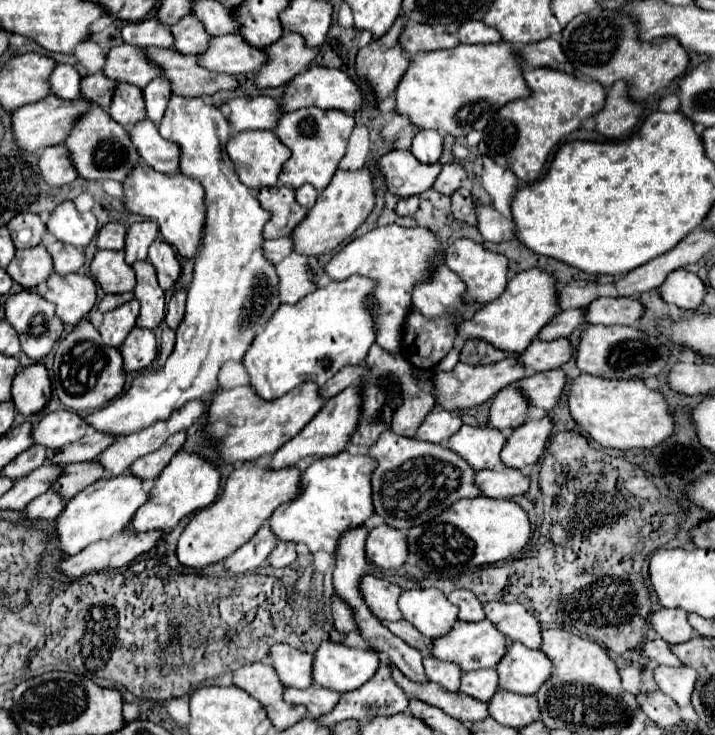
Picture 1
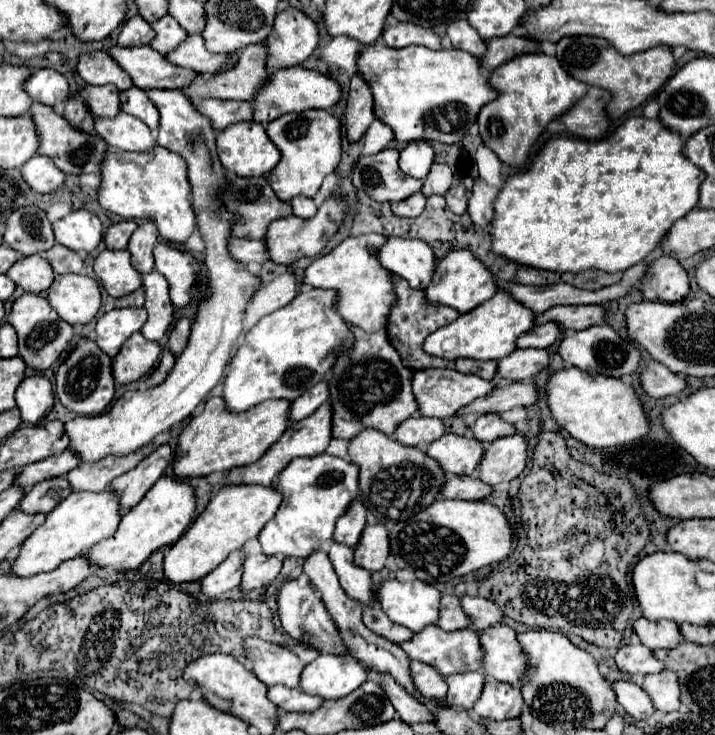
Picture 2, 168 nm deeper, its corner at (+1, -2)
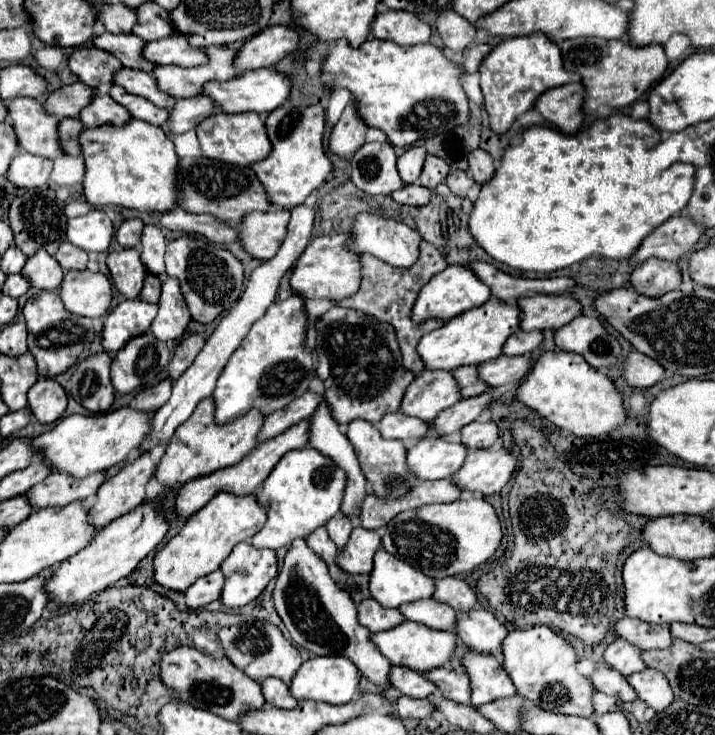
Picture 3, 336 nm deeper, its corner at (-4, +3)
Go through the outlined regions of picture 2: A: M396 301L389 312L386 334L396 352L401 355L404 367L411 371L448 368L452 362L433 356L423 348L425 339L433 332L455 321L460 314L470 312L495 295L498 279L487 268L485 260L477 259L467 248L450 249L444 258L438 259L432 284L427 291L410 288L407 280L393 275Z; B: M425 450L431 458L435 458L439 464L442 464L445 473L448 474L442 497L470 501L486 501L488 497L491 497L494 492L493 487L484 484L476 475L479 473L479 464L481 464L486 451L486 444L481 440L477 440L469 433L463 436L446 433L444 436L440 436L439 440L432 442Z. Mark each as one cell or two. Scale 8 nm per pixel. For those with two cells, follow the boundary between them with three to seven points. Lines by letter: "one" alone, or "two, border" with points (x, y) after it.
A: two, border (426, 291), (425, 296), (432, 303), (454, 307), (460, 313)
B: two, border (448, 475), (462, 475), (475, 475)

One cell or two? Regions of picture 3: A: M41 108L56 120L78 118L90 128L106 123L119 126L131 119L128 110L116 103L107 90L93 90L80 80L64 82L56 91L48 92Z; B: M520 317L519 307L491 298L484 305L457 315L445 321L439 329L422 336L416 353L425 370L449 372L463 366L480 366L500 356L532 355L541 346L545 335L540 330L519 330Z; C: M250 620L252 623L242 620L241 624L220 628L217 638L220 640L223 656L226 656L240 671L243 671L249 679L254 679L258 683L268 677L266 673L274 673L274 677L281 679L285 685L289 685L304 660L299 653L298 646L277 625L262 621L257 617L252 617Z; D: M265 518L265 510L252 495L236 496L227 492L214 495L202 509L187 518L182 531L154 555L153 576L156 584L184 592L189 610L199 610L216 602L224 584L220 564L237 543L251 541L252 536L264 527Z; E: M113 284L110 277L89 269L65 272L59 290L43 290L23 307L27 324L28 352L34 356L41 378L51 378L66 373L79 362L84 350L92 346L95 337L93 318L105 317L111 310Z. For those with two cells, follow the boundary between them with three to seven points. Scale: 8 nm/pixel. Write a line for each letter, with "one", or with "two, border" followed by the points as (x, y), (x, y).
A: two, border (93, 90), (87, 105), (79, 111), (77, 117)
B: two, border (518, 330), (514, 331), (504, 341), (500, 351), (501, 355)
C: one
D: two, border (218, 569), (200, 576), (184, 592)
E: two, border (58, 291), (62, 304), (70, 312), (92, 318)

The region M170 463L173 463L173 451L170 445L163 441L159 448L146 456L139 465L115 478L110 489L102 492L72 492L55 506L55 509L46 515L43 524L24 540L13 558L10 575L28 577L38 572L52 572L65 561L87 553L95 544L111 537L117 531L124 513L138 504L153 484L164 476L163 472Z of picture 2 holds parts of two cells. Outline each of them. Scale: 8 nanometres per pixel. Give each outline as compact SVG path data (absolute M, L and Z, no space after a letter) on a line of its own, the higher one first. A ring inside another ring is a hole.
M161 442L159 448L146 456L139 465L113 480L110 490L120 497L121 513L127 513L145 496L145 493L164 476L167 466L173 463L170 445Z
M113 490L102 492L74 491L55 506L43 524L32 532L17 550L12 563L10 575L33 576L38 572L52 572L65 561L87 553L91 547L111 537L121 522L120 497Z

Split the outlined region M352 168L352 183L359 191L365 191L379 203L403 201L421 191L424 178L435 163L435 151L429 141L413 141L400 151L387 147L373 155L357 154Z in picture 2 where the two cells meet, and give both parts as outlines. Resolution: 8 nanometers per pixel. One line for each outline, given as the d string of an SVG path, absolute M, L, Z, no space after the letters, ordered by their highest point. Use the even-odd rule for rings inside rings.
M413 141L399 151L401 171L413 178L424 179L435 163L435 151L429 141Z
M387 147L373 155L357 154L352 168L352 183L359 191L365 191L373 200L379 203L403 201L412 194L421 191L424 179L413 178L401 171L399 166L399 151Z

